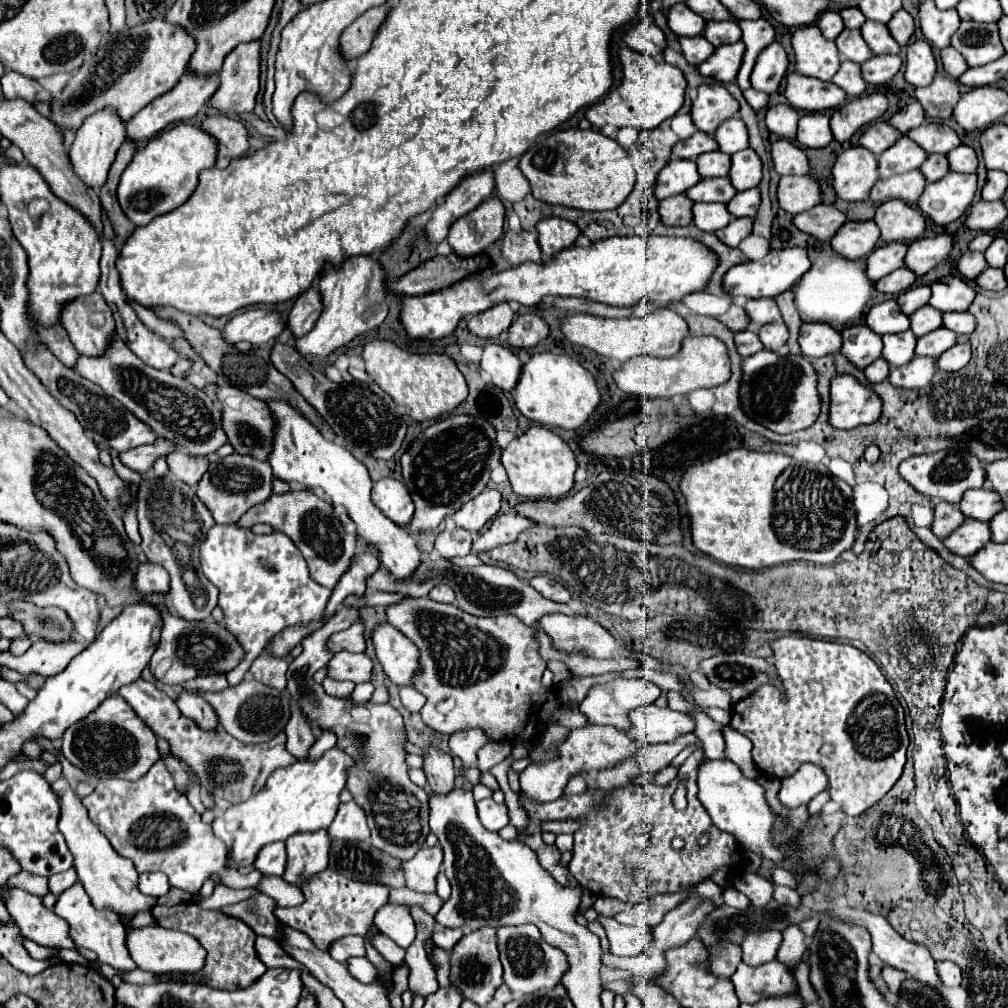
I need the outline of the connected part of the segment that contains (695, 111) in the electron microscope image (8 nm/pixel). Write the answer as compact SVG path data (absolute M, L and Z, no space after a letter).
M720 83L700 85L698 97L692 103L692 119L704 133L714 133L718 125L738 113L738 101Z

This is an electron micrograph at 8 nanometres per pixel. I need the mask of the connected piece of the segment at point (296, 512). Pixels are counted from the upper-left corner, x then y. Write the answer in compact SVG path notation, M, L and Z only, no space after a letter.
M308 489L288 491L282 495L272 493L268 501L248 509L248 513L244 513L244 517L240 517L238 523L244 527L252 527L256 523L270 523L274 531L288 535L294 541L294 545L302 551L310 569L310 577L328 589L332 589L340 575L348 569L358 541L356 535L344 531L344 525L336 519L332 505Z

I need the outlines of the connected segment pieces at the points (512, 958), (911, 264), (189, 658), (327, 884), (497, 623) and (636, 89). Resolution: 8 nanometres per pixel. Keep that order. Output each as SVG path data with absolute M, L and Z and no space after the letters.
M518 925L518 927L500 927L496 929L498 937L498 951L500 961L504 967L504 983L518 995L518 993L534 993L538 989L550 989L560 983L564 971L568 969L566 955L548 945L536 925Z
M940 233L934 237L916 239L910 243L906 253L906 267L912 269L916 275L924 275L934 269L954 247L954 235Z
M164 609L164 627L158 649L150 661L152 675L166 685L180 685L194 679L196 675L208 673L228 673L238 665L244 651L236 639L224 629L224 625L208 621L184 621Z
M328 869L314 875L308 883L304 883L302 893L306 897L302 905L276 907L274 915L280 923L286 923L288 927L306 933L318 949L328 949L334 941L348 935L364 937L372 927L374 913L388 901L388 889L384 885L352 881Z
M430 597L422 599L404 599L396 605L390 605L386 609L388 623L400 629L408 639L416 643L420 649L420 663L422 673L414 679L416 689L426 697L426 705L420 709L422 721L440 731L440 733L456 733L460 729L484 729L488 733L490 741L510 741L512 753L508 759L504 759L500 765L496 765L490 773L498 779L500 789L506 795L506 807L510 823L520 829L526 823L526 813L520 809L520 799L510 797L508 787L508 769L514 761L528 757L528 751L524 745L520 745L520 737L538 737L542 733L542 719L544 725L550 723L550 715L554 709L558 709L560 699L558 693L552 687L542 685L542 673L546 669L546 663L542 661L538 653L538 641L536 641L536 629L526 627L520 619L512 615L500 615L500 617L474 617L458 609L456 605L446 605L432 601Z
M628 47L620 49L620 63L624 69L624 79L618 85L618 89L612 89L602 101L586 109L586 119L594 127L600 129L604 125L614 125L618 129L634 127L642 131L642 129L654 129L668 117L676 115L676 111L684 103L684 93L686 93L686 79L678 67L636 53L634 49Z

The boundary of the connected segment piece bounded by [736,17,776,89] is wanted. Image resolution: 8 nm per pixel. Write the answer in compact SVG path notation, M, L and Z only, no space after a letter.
M760 17L756 21L742 19L742 21L738 21L738 25L742 29L742 41L746 45L746 53L744 53L736 83L740 85L740 89L748 89L750 87L750 73L754 69L756 57L758 57L758 53L762 53L766 49L766 45L776 41L776 31L774 31L772 23L766 21L764 17Z

